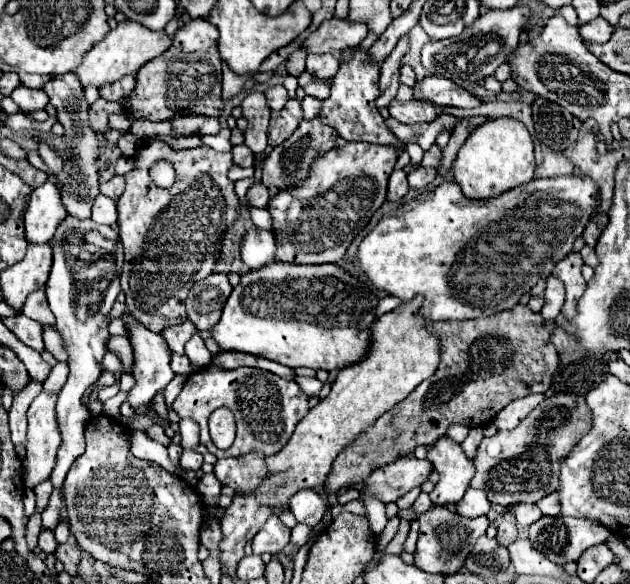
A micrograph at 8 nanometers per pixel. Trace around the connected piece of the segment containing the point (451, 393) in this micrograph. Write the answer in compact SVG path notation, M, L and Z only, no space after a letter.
M522 303L512 307L512 311L500 311L500 315L484 319L438 321L432 323L430 331L442 341L438 371L340 453L324 483L328 493L338 493L342 487L360 483L374 469L412 453L418 445L430 445L452 423L470 429L488 425L508 403L530 393L546 393L558 371L560 353L550 341L554 323L542 319L540 313L532 313Z

